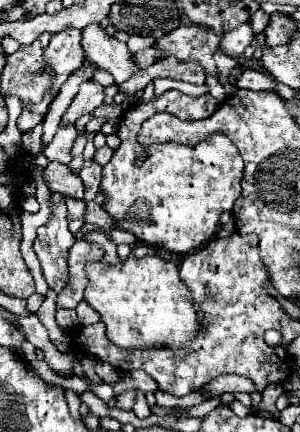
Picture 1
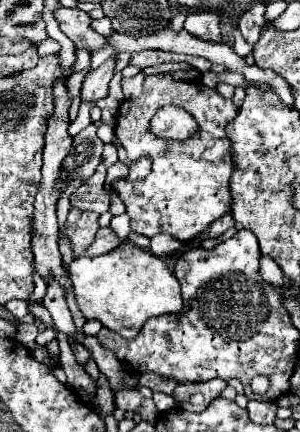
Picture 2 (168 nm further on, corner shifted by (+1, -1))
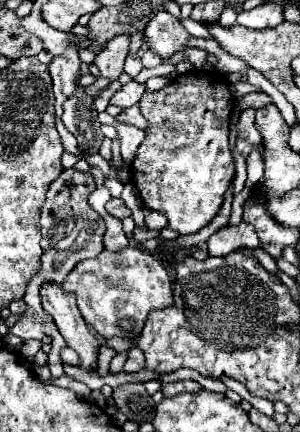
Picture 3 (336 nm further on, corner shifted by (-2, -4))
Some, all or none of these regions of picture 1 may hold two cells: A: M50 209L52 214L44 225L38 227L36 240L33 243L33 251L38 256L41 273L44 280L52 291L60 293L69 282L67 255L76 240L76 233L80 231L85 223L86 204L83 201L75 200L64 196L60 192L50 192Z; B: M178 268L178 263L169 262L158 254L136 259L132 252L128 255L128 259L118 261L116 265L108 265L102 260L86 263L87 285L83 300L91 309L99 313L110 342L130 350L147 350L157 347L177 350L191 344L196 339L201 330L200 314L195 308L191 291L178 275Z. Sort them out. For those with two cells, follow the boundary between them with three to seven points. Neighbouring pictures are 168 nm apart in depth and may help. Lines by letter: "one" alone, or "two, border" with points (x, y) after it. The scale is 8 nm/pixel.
A: two, border (67, 197), (65, 200), (66, 218), (68, 229), (73, 235)
B: one

